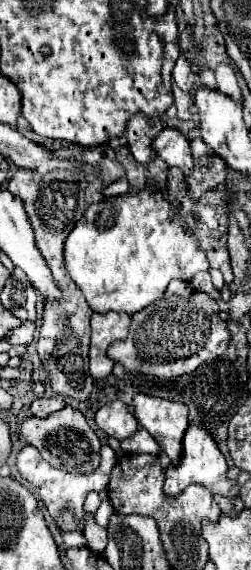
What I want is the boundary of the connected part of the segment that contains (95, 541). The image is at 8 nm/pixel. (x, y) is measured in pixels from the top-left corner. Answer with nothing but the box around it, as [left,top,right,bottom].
[85,514,107,552]

